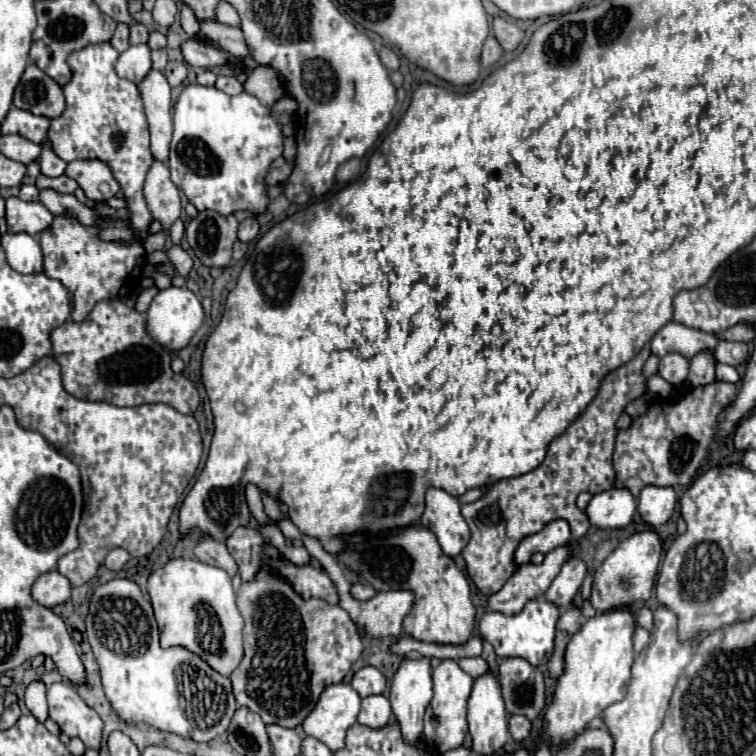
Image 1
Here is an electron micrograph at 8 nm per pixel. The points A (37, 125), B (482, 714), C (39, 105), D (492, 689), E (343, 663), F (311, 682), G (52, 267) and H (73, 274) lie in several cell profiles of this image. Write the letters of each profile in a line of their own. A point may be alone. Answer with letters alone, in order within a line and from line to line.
A
B D
C
E F
G H

